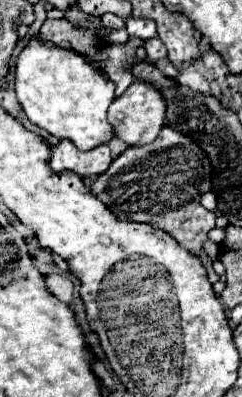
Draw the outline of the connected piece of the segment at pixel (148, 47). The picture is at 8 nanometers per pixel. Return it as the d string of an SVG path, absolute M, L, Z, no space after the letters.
M153 37L153 39L147 39L145 41L145 51L147 51L147 57L149 61L159 61L159 59L165 59L167 57L167 49L165 45L161 43L159 37Z

